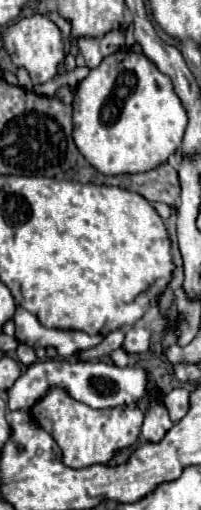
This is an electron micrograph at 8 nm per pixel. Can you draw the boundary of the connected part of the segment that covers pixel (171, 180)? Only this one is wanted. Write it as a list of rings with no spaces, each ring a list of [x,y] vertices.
[[[167,162],[143,174],[119,176],[119,186],[145,196],[149,202],[165,202],[169,206],[177,202],[179,194],[177,170],[171,168]]]

